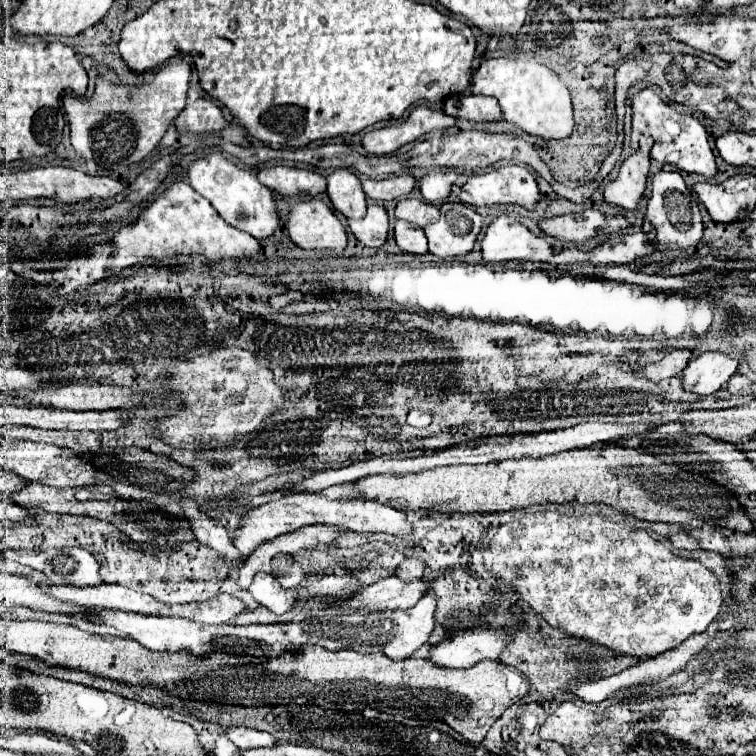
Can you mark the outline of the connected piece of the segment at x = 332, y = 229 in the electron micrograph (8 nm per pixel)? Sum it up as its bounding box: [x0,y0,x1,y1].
[287,200,347,256]

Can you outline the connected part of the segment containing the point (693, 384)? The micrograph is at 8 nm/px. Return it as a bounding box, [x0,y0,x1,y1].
[681,352,737,396]

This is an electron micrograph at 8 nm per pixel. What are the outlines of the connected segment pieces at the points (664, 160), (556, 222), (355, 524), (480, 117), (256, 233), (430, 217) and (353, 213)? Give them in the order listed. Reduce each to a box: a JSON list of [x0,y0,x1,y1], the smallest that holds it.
[[631,90,717,178],[539,208,631,244],[233,494,413,556],[443,94,501,122],[187,152,279,240],[395,198,441,228],[327,168,367,218]]

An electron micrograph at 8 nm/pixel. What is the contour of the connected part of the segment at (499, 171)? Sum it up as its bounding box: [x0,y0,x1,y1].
[453,164,541,210]

